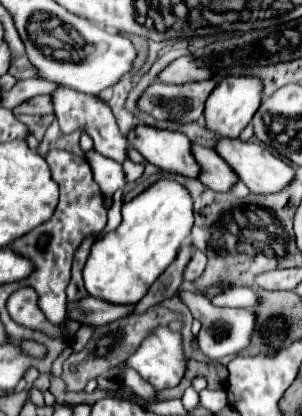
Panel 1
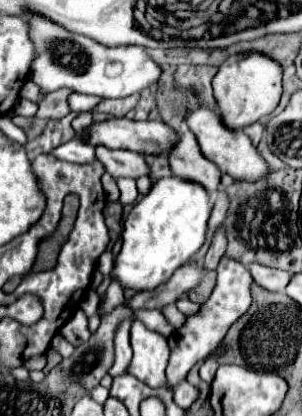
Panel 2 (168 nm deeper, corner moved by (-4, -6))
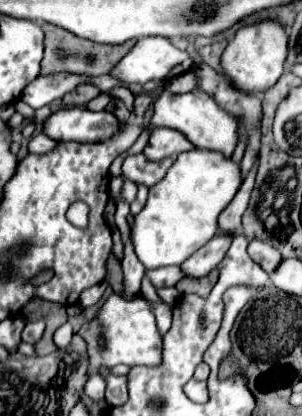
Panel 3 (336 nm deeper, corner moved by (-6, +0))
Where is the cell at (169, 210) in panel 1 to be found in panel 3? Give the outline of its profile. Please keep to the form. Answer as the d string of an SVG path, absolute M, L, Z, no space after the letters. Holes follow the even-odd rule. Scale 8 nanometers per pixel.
M191 150L175 158L165 178L149 190L145 208L133 218L131 240L145 268L179 266L217 234L217 216L241 186L239 164L209 150Z

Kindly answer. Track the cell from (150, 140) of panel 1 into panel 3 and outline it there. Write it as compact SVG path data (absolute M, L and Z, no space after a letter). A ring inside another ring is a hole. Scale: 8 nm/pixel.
M65 108L45 120L45 134L59 142L99 142L109 140L119 120L111 112L91 112L87 108Z

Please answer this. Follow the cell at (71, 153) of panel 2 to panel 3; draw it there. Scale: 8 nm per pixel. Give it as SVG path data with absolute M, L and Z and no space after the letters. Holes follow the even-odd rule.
M37 134L31 142L29 142L29 152L37 152L37 154L47 154L51 152L59 142L55 142L53 138L49 138L47 134Z

